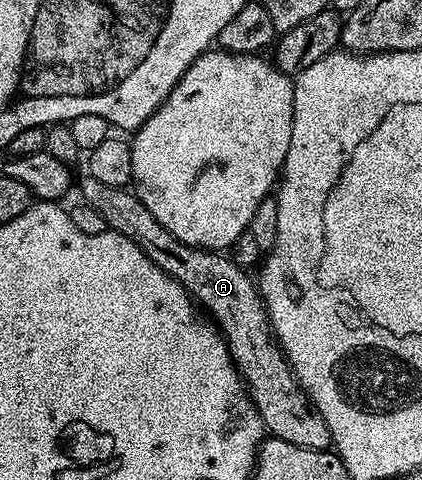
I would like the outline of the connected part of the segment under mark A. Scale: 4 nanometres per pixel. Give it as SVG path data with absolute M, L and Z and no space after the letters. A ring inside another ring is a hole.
M88 173L83 177L78 180L77 189L81 191L84 204L102 214L106 228L135 241L143 253L151 257L151 261L183 284L190 296L202 308L205 306L209 310L208 318L216 324L225 342L229 344L229 355L245 381L251 401L261 418L262 428L272 438L291 441L291 445L303 445L303 449L330 450L335 439L334 428L323 421L323 413L319 413L293 374L293 369L277 342L277 336L269 325L265 302L257 290L254 276L222 252L187 246L171 236L143 205L136 192L104 185Z

